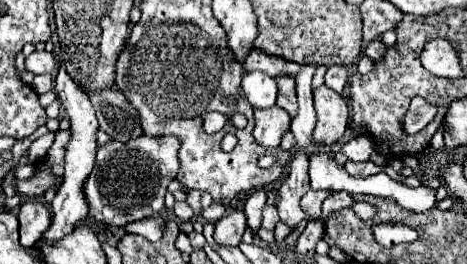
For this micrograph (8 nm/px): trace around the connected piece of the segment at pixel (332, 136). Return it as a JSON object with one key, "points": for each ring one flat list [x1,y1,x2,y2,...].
{"points":[[322,85,314,89,314,111,316,127,314,141,320,145,334,145,342,139,348,127,348,103,340,93,334,93,330,87]]}

